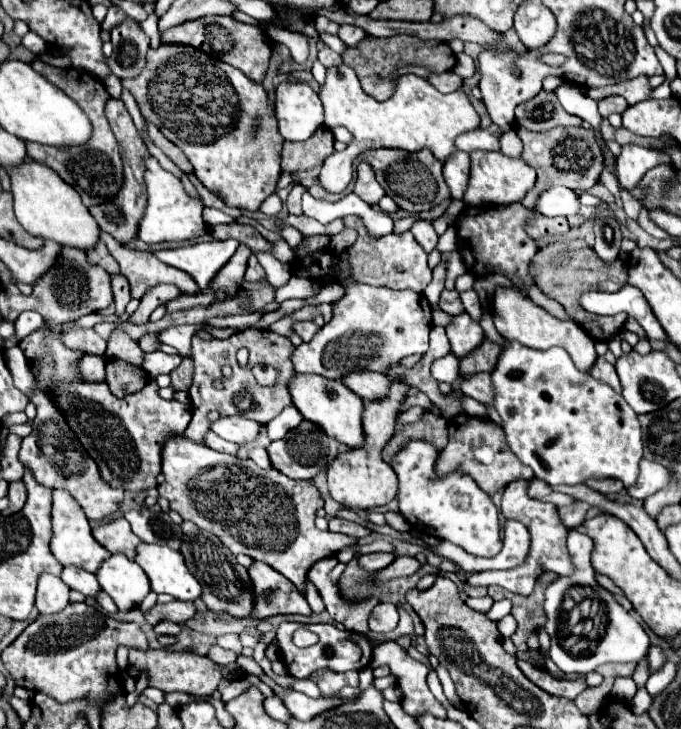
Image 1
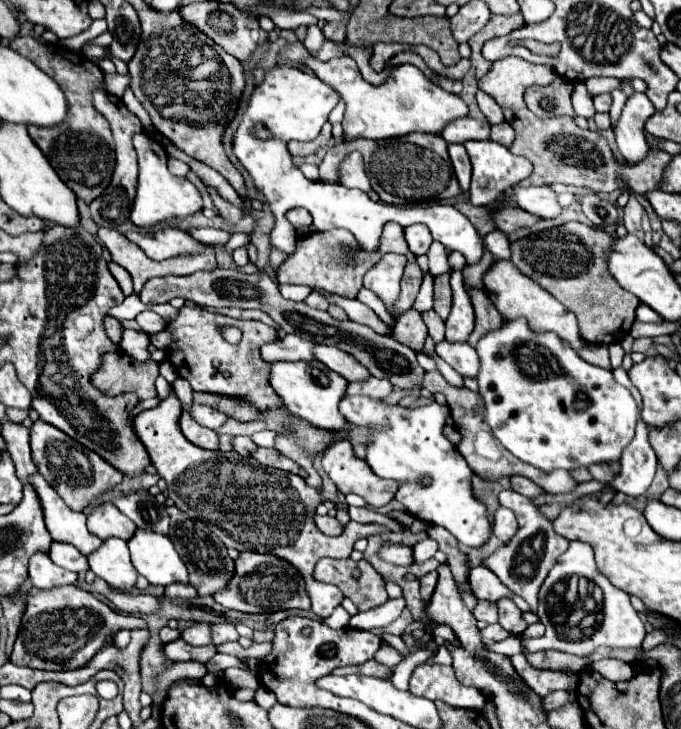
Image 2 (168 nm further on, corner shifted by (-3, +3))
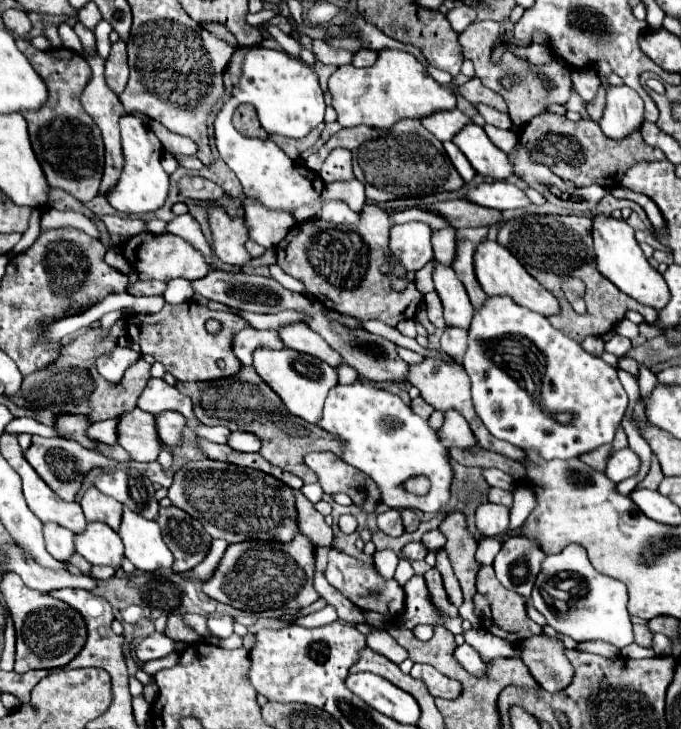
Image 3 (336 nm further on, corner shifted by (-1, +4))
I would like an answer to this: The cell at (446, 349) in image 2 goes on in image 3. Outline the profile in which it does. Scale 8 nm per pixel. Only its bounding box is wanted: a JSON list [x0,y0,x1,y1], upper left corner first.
[451,329,467,359]

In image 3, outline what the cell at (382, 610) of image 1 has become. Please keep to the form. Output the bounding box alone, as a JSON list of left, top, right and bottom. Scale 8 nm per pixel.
[395,557,413,585]

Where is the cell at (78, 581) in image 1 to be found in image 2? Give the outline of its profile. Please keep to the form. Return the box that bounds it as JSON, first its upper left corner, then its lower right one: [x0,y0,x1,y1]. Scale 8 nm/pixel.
[49,542,89,574]

